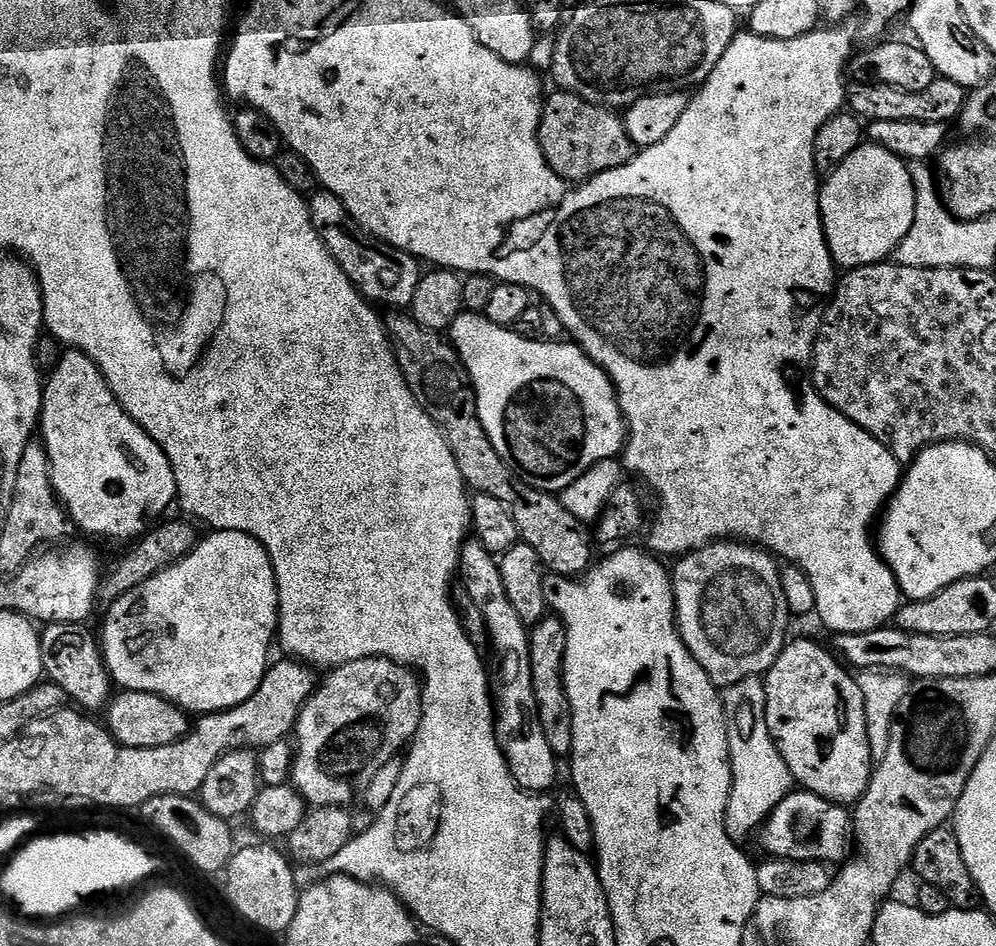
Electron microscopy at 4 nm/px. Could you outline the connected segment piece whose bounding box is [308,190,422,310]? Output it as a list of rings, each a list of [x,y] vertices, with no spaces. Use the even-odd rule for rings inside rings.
[[[316,190],[308,200],[308,210],[312,213],[314,230],[318,230],[322,242],[330,249],[338,266],[342,266],[346,278],[350,278],[350,282],[369,304],[385,304],[392,308],[388,310],[411,309],[414,290],[418,290],[422,275],[421,261],[364,231],[334,194]]]

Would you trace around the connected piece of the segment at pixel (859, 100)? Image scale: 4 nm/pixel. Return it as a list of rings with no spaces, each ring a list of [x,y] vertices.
[[[937,78],[930,82],[930,86],[926,86],[926,90],[917,92],[875,82],[856,82],[847,89],[846,104],[864,122],[934,122],[948,126],[951,120],[952,123],[959,121],[968,93],[969,89],[958,86],[958,82],[943,78]]]

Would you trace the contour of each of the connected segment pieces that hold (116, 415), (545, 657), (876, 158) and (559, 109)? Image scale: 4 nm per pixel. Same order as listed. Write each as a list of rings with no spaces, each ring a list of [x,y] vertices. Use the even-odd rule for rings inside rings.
[[[68,350],[65,353],[57,359],[49,375],[52,377],[49,380],[47,377],[44,384],[44,404],[40,407],[38,425],[52,468],[52,488],[79,531],[81,528],[92,536],[105,536],[108,540],[135,541],[149,531],[177,499],[170,458],[166,458],[162,446],[158,446],[158,442],[154,442],[143,426],[116,401],[98,365],[85,352]]]
[[[548,614],[531,629],[530,670],[534,682],[534,694],[538,702],[538,714],[542,722],[542,734],[550,742],[557,758],[568,758],[572,754],[572,711],[564,685],[564,659],[566,658],[567,626],[559,615]]]
[[[865,142],[827,173],[820,190],[820,217],[832,262],[840,270],[883,264],[914,226],[914,182],[908,164],[882,146]]]
[[[556,90],[553,93],[543,101],[538,135],[546,162],[561,179],[565,182],[587,182],[632,160],[634,146],[626,134],[623,119],[613,109],[588,104],[573,92]]]

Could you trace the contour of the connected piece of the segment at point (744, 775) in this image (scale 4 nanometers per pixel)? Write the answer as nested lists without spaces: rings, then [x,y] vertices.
[[[751,676],[748,680],[743,680],[737,684],[731,684],[723,693],[724,713],[728,715],[728,741],[730,742],[730,762],[732,763],[732,793],[730,794],[730,802],[726,810],[726,830],[730,834],[730,838],[735,844],[743,845],[744,840],[748,840],[752,836],[752,832],[759,833],[765,827],[766,821],[771,817],[776,808],[793,791],[794,781],[792,779],[792,771],[790,766],[786,766],[786,762],[782,758],[782,754],[778,750],[778,746],[774,742],[774,738],[770,734],[770,726],[766,726],[766,690],[764,689],[764,681],[759,676]]]

